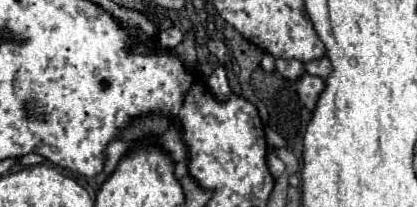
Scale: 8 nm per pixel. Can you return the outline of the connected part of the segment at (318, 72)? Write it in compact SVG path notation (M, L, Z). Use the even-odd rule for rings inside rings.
M323 56L319 60L311 60L311 62L305 62L305 72L307 74L313 74L313 76L321 76L321 78L327 78L329 72L331 72L331 62Z

